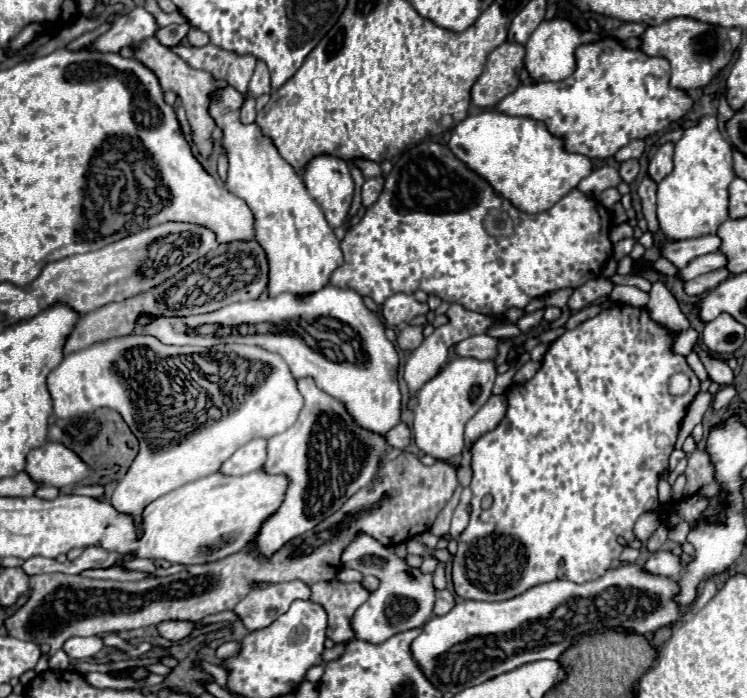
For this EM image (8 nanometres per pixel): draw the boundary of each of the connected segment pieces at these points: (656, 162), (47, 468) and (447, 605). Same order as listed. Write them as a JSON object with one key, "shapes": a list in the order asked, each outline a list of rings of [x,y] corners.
{"shapes":[[[[664,143],[656,155],[650,159],[648,165],[648,175],[660,183],[664,177],[668,177],[668,173],[672,173],[672,157],[674,157],[674,143]]],[[[48,441],[28,453],[26,473],[32,481],[40,481],[40,485],[62,489],[84,479],[88,475],[88,465],[62,443]]],[[[436,591],[436,605],[434,605],[434,613],[436,615],[444,615],[454,607],[454,595],[450,591]]]]}

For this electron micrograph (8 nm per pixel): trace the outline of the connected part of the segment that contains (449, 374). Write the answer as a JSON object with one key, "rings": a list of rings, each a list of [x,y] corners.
{"rings":[[[472,357],[452,359],[434,379],[430,379],[420,389],[414,409],[414,441],[418,449],[436,459],[460,455],[464,449],[464,425],[492,395],[494,379],[494,361],[478,361]]]}

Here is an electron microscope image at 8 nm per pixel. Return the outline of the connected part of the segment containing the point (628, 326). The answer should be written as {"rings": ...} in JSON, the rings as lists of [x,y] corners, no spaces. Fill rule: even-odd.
{"rings":[[[616,305],[612,309],[598,313],[596,317],[580,323],[576,329],[566,331],[562,337],[558,337],[546,351],[540,371],[530,381],[508,387],[506,417],[502,419],[502,423],[496,429],[482,435],[472,447],[472,471],[474,471],[472,483],[470,483],[472,519],[470,519],[468,527],[462,531],[462,535],[458,537],[458,551],[452,559],[452,581],[454,581],[456,595],[460,595],[462,599],[474,599],[474,601],[506,601],[506,599],[522,595],[530,587],[536,587],[540,583],[548,583],[554,579],[568,579],[574,583],[592,581],[592,579],[602,577],[608,571],[612,559],[620,557],[620,553],[624,549],[620,539],[624,539],[626,543],[632,543],[636,539],[634,523],[644,511],[658,507],[658,501],[656,501],[658,479],[668,469],[668,457],[676,443],[676,437],[680,431],[680,421],[684,419],[690,401],[694,399],[694,395],[700,389],[700,381],[694,375],[694,371],[688,367],[686,359],[672,351],[672,337],[674,335],[670,331],[656,325],[648,317],[646,309],[638,309],[638,307],[630,307],[630,305]],[[678,371],[682,371],[690,377],[690,389],[688,389],[688,393],[684,393],[680,397],[668,393],[668,379],[670,379],[670,375],[674,375]],[[484,495],[494,497],[490,509],[482,509]]]}

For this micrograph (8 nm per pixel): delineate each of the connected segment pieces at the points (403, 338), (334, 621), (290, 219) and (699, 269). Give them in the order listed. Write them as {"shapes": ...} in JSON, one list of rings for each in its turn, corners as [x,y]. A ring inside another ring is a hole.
{"shapes":[[[[404,327],[402,331],[398,331],[398,347],[402,351],[412,351],[422,343],[424,335],[422,335],[422,327]]],[[[322,581],[312,585],[312,601],[322,605],[328,615],[326,635],[334,643],[348,643],[354,639],[350,619],[354,611],[368,599],[368,591],[360,583]]],[[[226,87],[218,91],[218,101],[210,105],[210,115],[214,117],[216,125],[224,129],[224,149],[228,151],[228,191],[238,195],[248,203],[256,217],[256,241],[266,251],[268,257],[268,295],[276,297],[280,293],[296,293],[302,297],[304,293],[316,293],[328,285],[328,277],[332,277],[332,269],[340,267],[344,255],[340,253],[340,241],[336,239],[332,227],[326,223],[322,209],[306,191],[302,177],[286,163],[270,139],[262,137],[256,123],[242,125],[240,123],[240,107],[244,103],[244,95],[238,93],[234,87]]],[[[720,251],[708,253],[708,255],[704,255],[704,257],[692,259],[684,269],[680,269],[680,271],[676,273],[676,277],[678,277],[680,281],[690,281],[690,279],[696,279],[698,275],[710,273],[710,271],[722,267],[722,265],[726,265],[726,257],[724,257]]]]}

